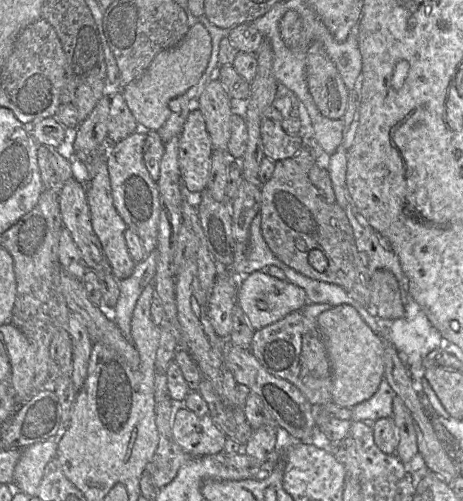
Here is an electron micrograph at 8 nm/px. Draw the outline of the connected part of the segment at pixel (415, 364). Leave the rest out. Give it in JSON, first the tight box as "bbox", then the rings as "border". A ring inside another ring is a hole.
{"bbox":[365,293,442,382],"border":[[[410,293],[406,294],[404,299],[405,315],[399,319],[382,319],[377,316],[376,307],[371,303],[365,307],[365,309],[376,319],[378,325],[377,335],[382,340],[390,340],[398,352],[398,356],[402,363],[406,366],[410,377],[413,382],[419,382],[424,377],[425,368],[422,365],[423,358],[432,350],[441,348],[442,336],[431,325],[425,313],[421,310],[418,303],[413,299]]]}

